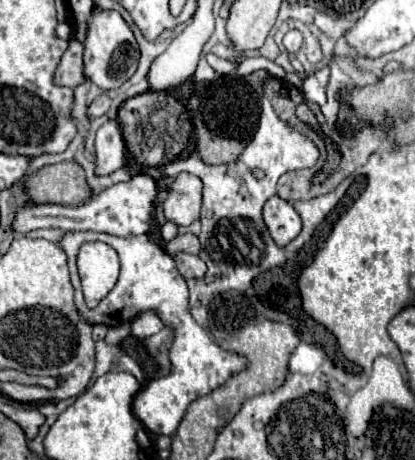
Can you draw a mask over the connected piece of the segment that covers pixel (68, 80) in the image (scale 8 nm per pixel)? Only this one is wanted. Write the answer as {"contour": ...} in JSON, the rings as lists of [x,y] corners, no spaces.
{"contour":[[[69,40],[69,48],[61,58],[61,64],[53,76],[57,86],[79,86],[83,82],[83,46],[77,40]]]}

